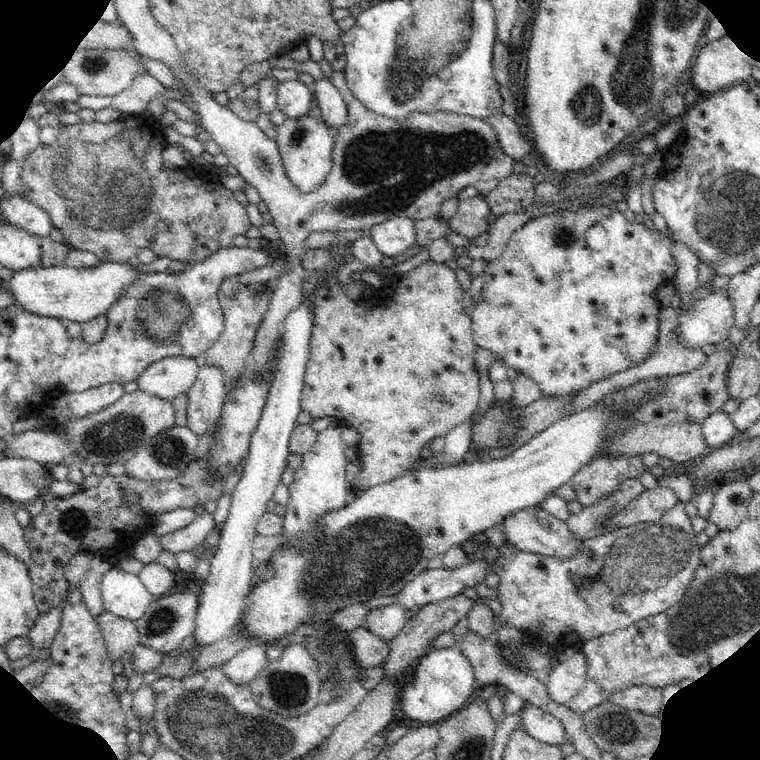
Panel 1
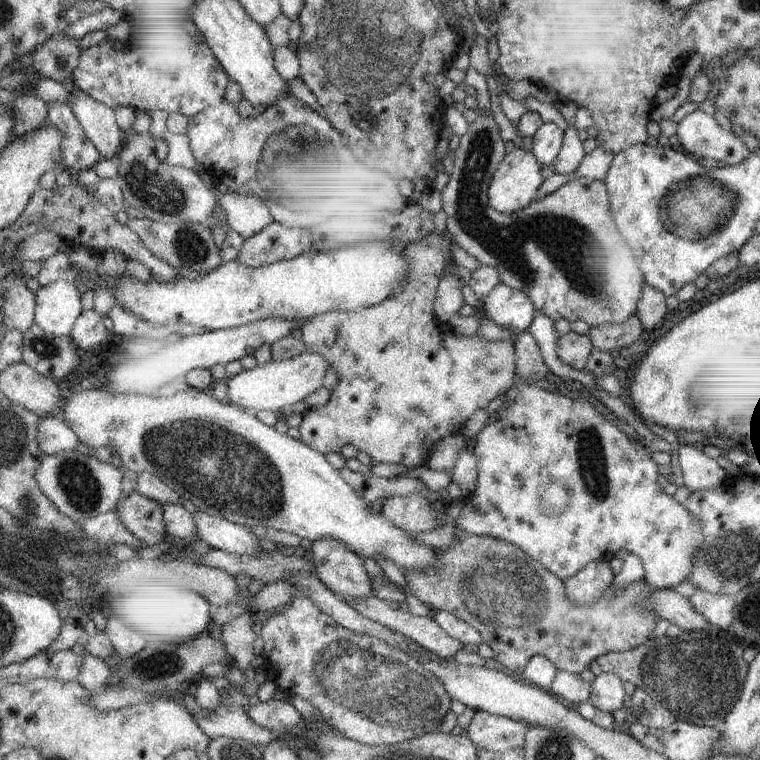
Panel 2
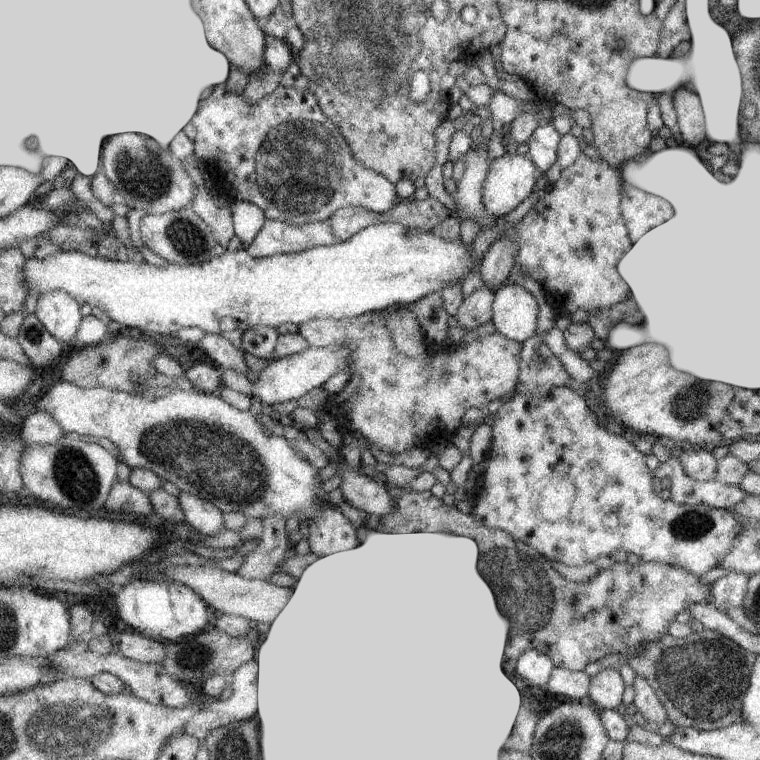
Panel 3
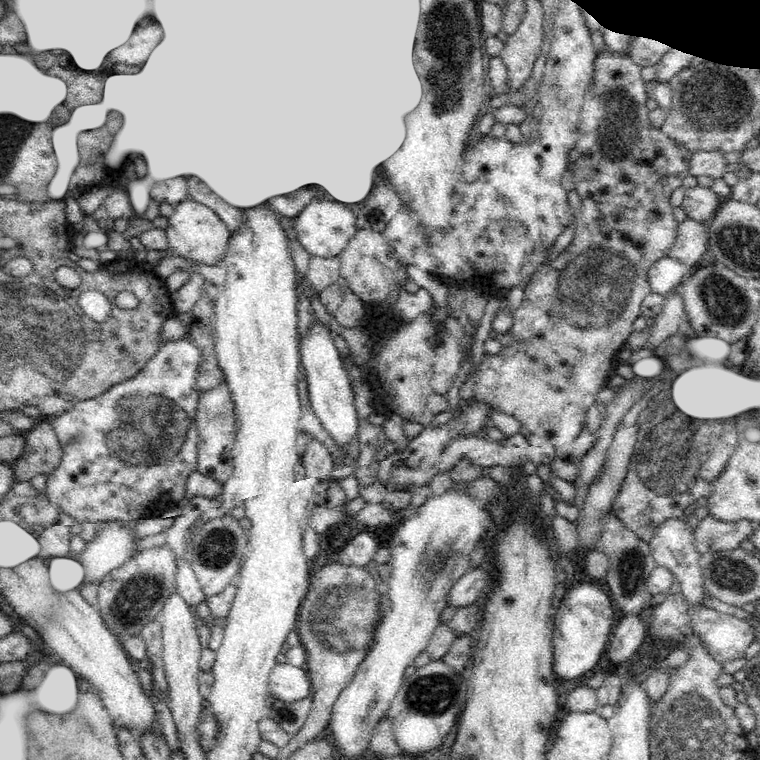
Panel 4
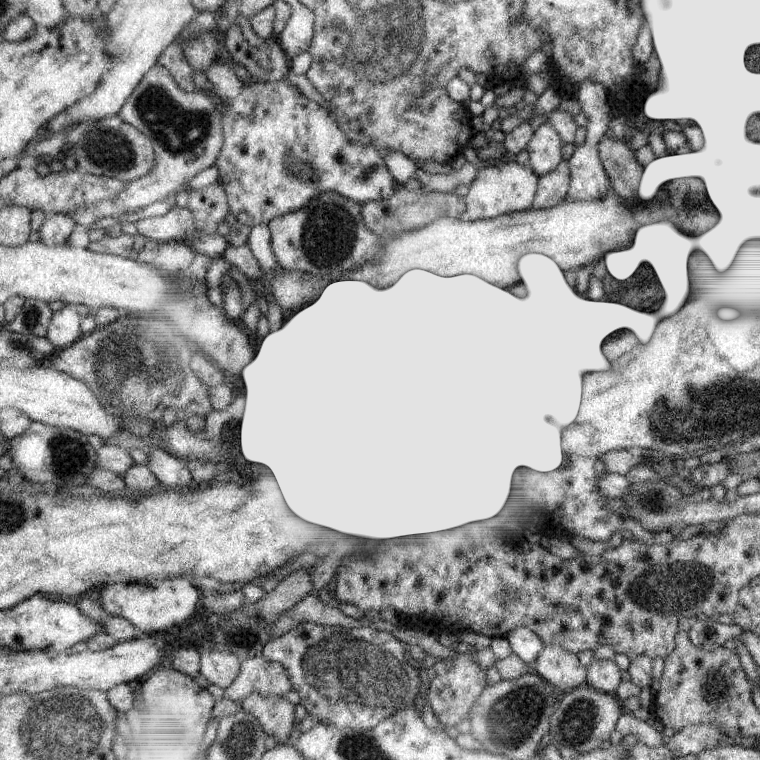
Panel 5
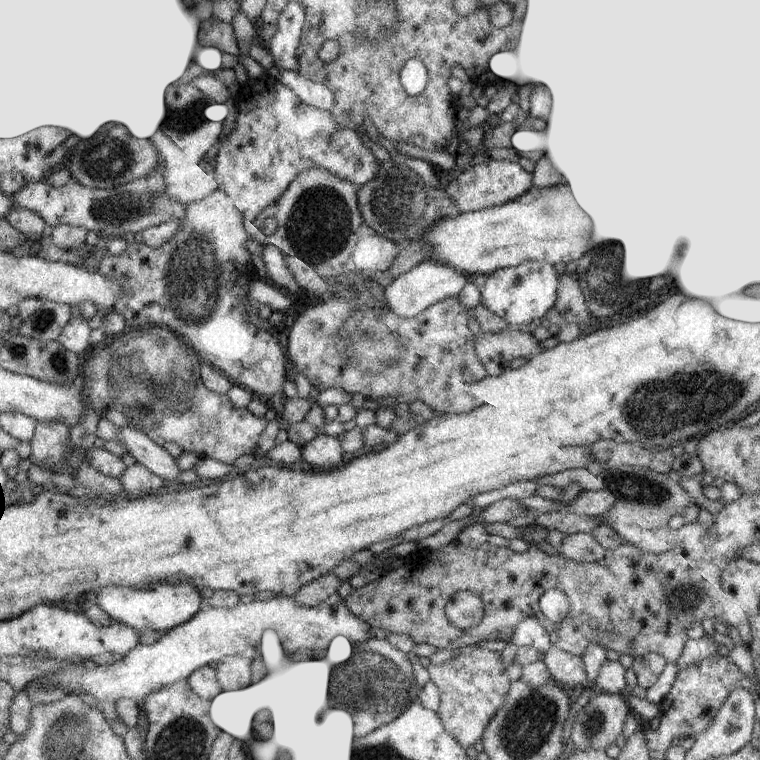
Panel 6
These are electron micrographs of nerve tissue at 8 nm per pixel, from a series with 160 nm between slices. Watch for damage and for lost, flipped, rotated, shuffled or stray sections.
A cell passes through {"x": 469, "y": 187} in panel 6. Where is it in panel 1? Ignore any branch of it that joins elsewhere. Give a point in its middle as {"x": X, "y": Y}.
{"x": 306, "y": 145}

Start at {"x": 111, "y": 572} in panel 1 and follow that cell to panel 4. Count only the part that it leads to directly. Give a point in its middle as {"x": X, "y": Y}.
{"x": 290, "y": 681}

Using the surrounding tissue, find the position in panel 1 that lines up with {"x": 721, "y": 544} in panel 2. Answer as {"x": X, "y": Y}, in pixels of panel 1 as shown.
{"x": 718, "y": 209}

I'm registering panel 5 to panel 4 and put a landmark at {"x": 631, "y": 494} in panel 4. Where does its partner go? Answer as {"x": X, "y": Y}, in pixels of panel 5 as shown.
{"x": 301, "y": 634}

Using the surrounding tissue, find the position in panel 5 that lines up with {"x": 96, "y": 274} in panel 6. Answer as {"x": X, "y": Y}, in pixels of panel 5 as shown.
{"x": 84, "y": 264}

